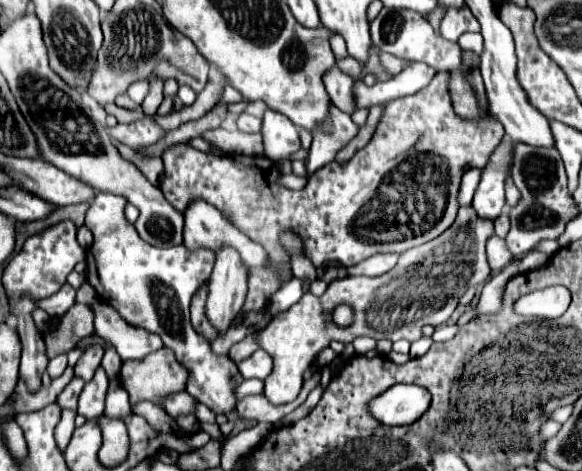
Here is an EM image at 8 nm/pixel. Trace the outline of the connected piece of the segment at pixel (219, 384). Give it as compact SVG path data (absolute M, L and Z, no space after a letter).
M103 191L91 201L85 213L85 225L93 233L93 245L87 251L87 281L127 323L161 335L163 345L173 349L177 359L189 369L187 391L215 415L227 415L237 403L235 389L243 381L243 375L229 357L219 359L211 353L209 341L195 333L189 321L191 297L199 285L209 279L215 253L203 249L191 253L183 245L171 249L149 245L127 221L125 205L127 199Z

